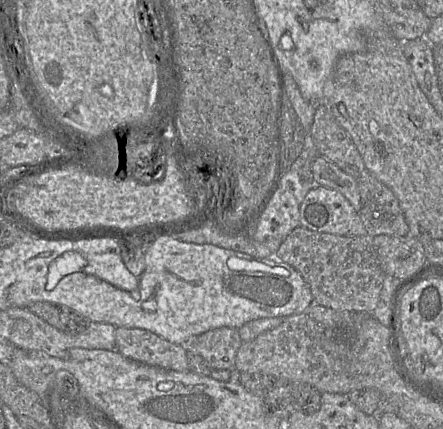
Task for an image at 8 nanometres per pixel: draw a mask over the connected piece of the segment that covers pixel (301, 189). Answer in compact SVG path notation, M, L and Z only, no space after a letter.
M289 168L282 172L278 187L265 210L254 226L247 232L256 242L284 240L295 228L300 226L300 205L306 194L315 186L313 180L303 180L296 170Z

